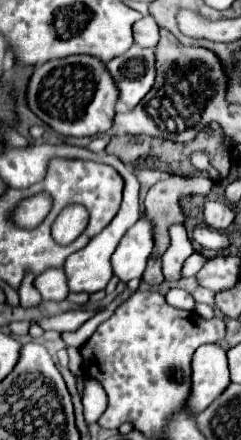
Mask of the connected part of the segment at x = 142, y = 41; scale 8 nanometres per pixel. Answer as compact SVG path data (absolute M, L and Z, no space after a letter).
M146 16L142 20L138 20L134 26L132 26L132 32L134 32L134 42L138 46L144 46L144 48L154 48L158 44L158 24L152 16Z

